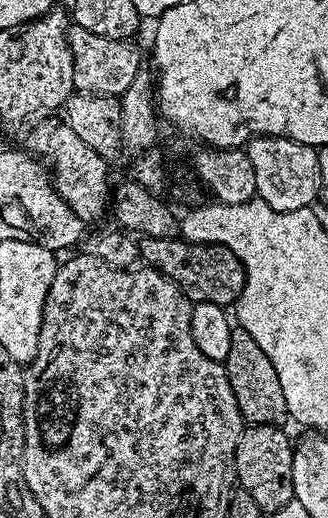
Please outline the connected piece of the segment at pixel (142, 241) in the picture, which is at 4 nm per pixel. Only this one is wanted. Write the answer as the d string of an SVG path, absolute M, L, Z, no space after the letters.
M142 235L136 241L140 259L175 282L175 286L182 288L185 297L193 304L214 304L224 309L236 305L245 285L245 271L239 258L218 244L190 244L184 238L173 239L172 235L163 238Z

